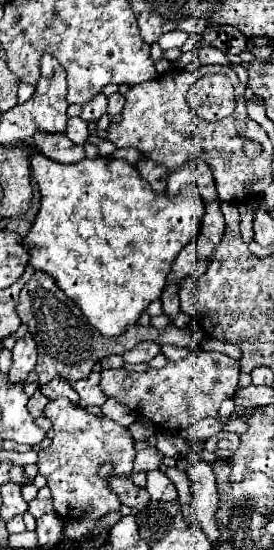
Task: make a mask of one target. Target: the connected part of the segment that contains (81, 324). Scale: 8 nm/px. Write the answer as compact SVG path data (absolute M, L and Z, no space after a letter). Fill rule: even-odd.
M36 272L30 282L20 292L18 302L18 314L24 324L28 324L32 338L36 338L38 346L38 362L35 370L40 376L40 386L48 384L56 376L64 376L68 382L76 382L86 378L92 372L92 366L110 356L110 354L124 354L126 350L132 350L142 340L152 340L160 346L164 344L176 344L182 348L194 346L194 332L190 328L176 328L168 326L166 330L158 330L152 326L130 326L124 334L114 338L104 338L92 324L86 320L86 316L80 312L80 308L56 286L54 278ZM42 304L42 306L40 306Z

